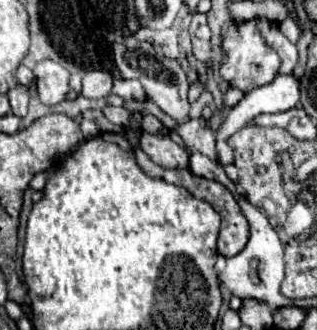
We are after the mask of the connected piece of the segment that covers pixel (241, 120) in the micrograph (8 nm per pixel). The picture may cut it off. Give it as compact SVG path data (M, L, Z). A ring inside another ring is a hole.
M280 74L274 78L274 82L266 84L266 86L260 86L260 88L254 88L250 90L230 112L228 116L224 118L224 124L220 124L218 128L218 136L216 136L216 148L218 148L218 160L222 166L228 166L234 162L234 152L230 146L226 146L226 138L230 138L236 130L240 130L242 126L246 126L248 122L252 122L258 114L262 112L286 112L294 106L298 106L300 102L300 88L298 88L298 80L294 76L286 76L286 74Z

